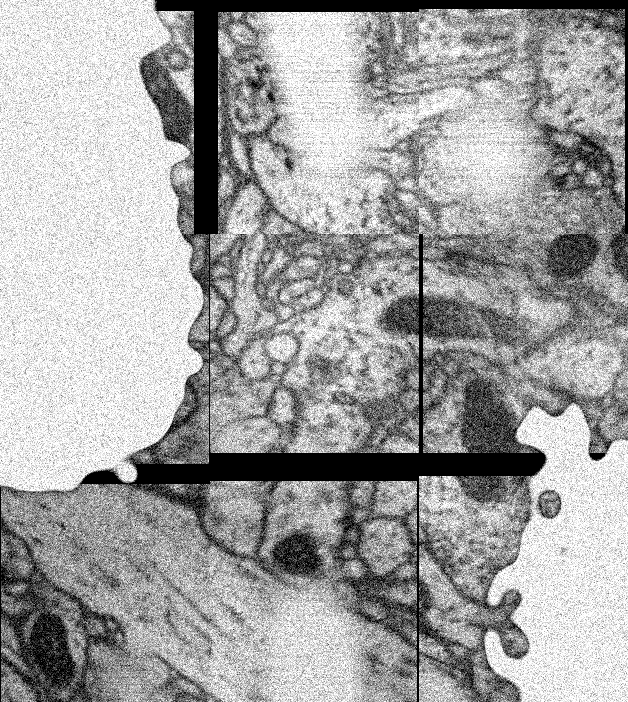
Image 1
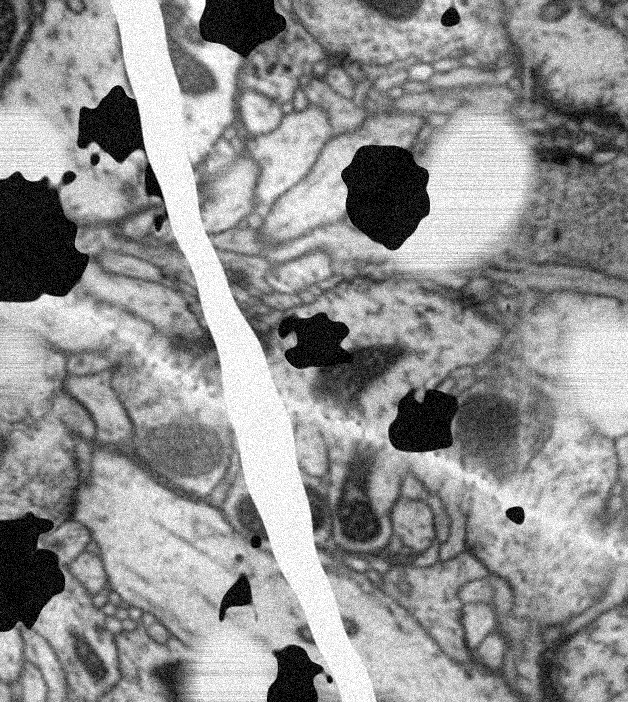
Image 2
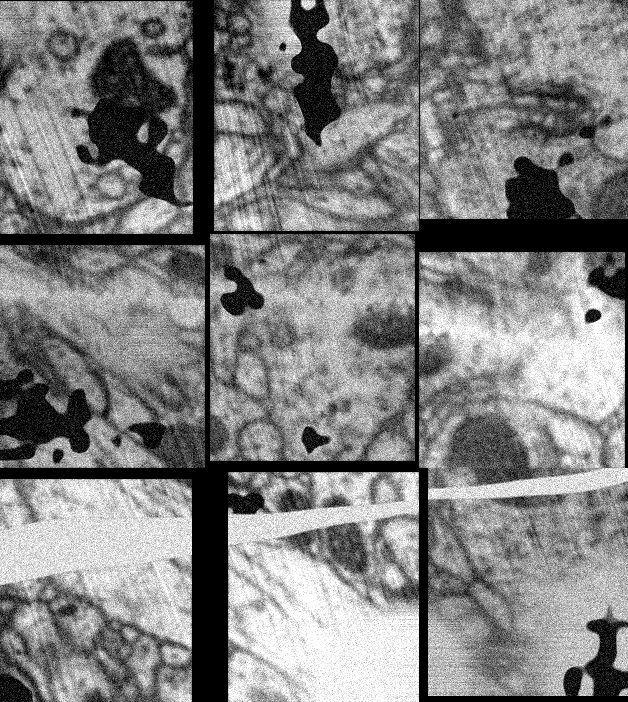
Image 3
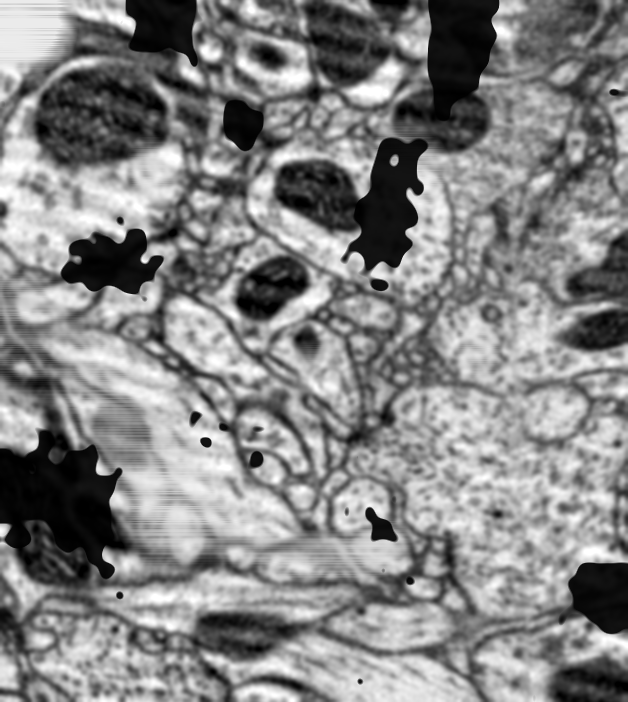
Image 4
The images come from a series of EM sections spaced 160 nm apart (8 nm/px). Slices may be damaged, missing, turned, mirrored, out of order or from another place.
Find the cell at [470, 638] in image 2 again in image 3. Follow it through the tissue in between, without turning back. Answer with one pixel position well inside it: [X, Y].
[473, 629]

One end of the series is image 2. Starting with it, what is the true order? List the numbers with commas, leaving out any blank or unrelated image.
2, 3, 1, 4

